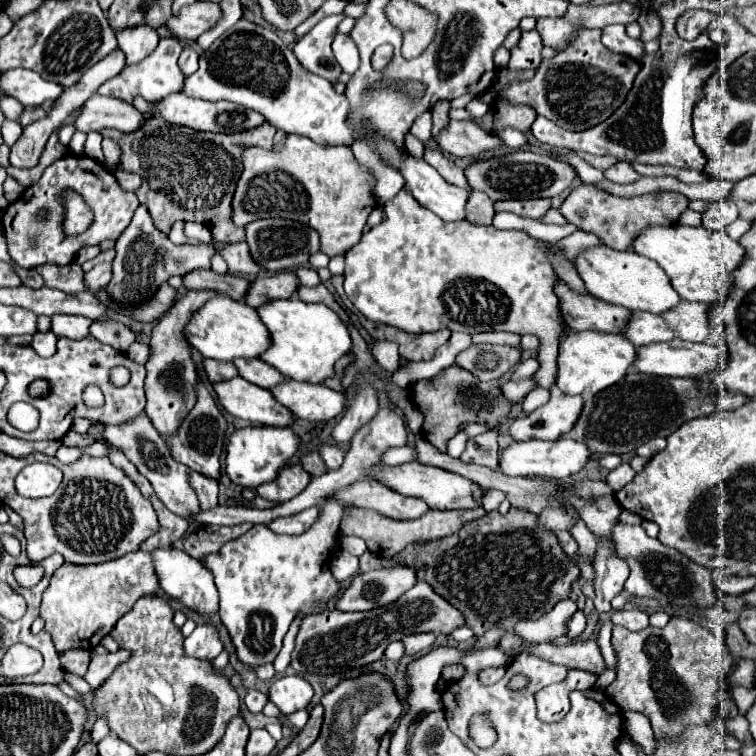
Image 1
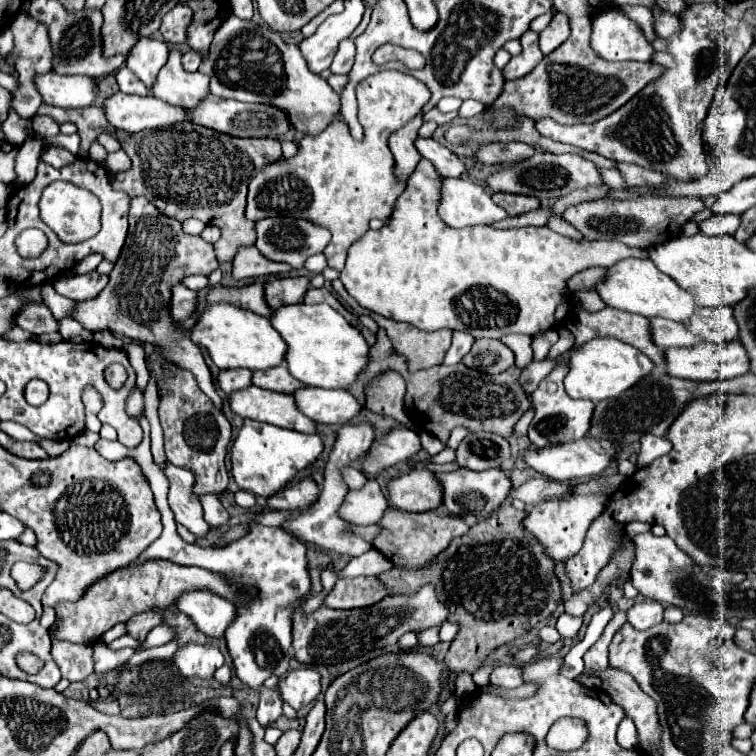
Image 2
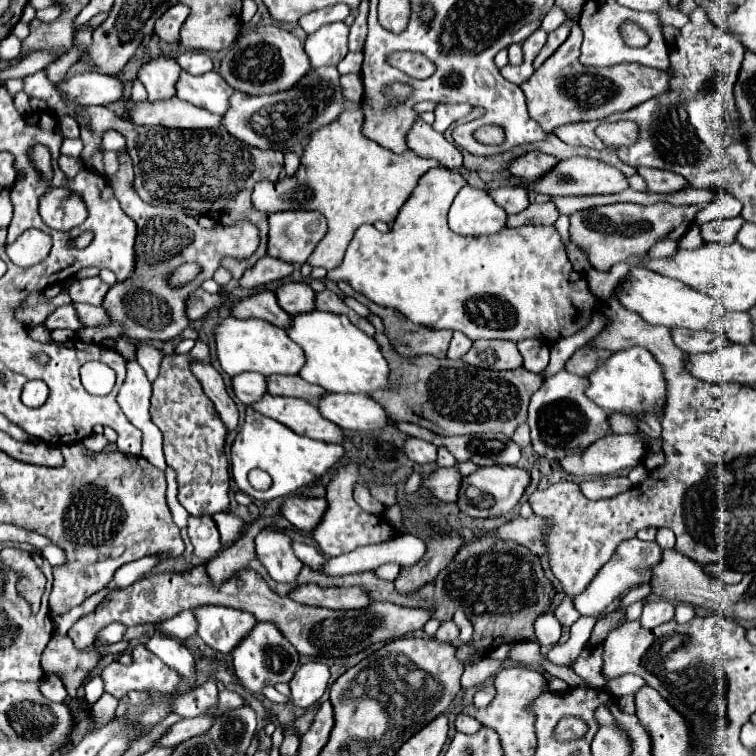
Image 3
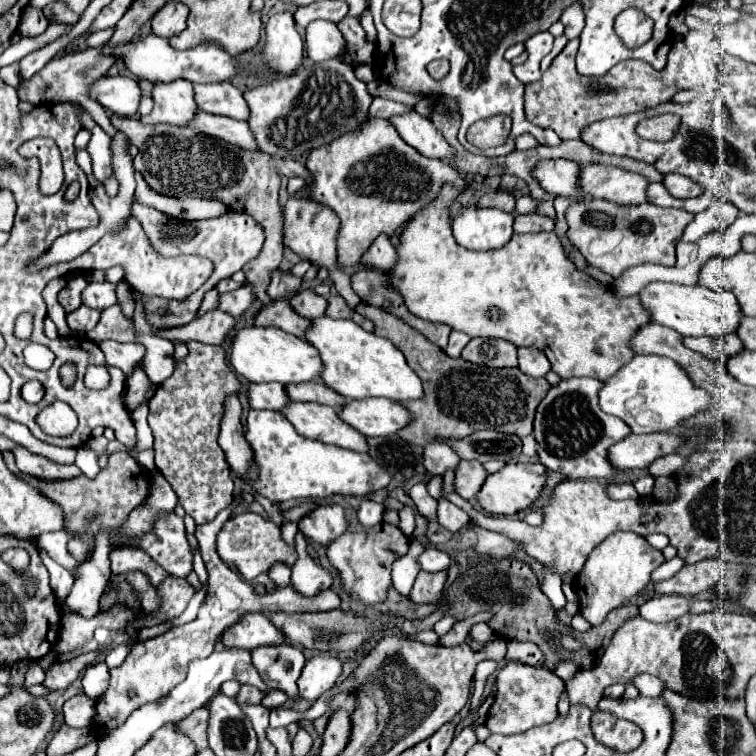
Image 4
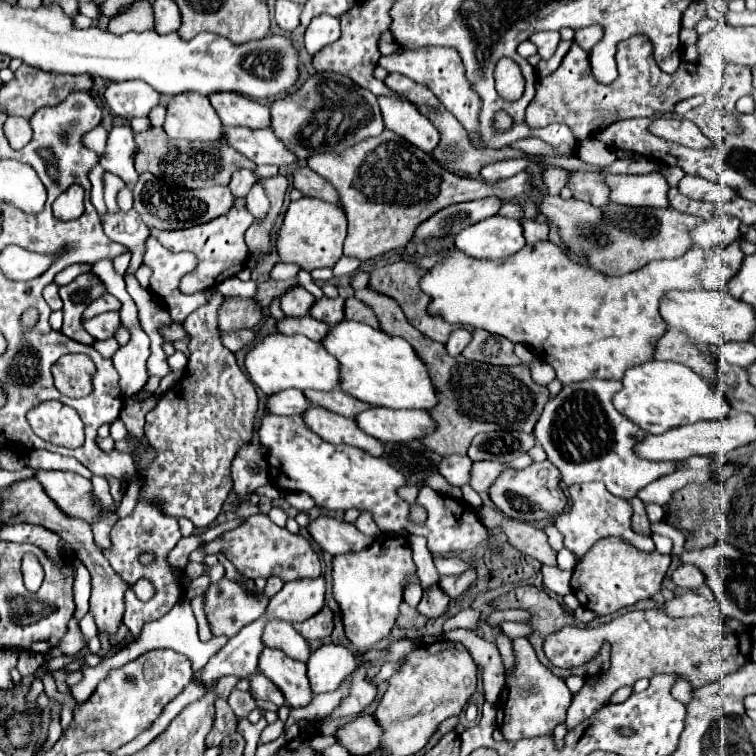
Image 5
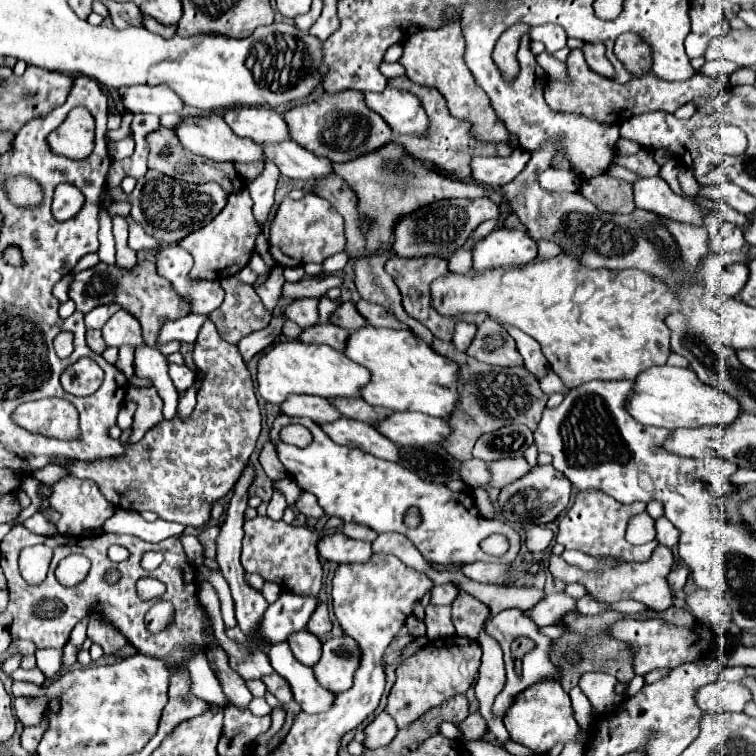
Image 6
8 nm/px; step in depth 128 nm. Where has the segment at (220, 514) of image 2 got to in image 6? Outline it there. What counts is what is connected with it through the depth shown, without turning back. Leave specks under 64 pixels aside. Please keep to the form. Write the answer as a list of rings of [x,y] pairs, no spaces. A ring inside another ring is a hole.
[[[256,516],[244,522],[244,540],[240,562],[246,572],[260,574],[266,582],[280,584],[280,588],[292,590],[296,594],[318,596],[322,588],[322,564],[318,560],[318,532],[304,526],[288,526],[282,520],[276,522],[268,516]],[[182,534],[180,536],[180,542],[184,546],[184,552],[190,560],[192,566],[200,566],[204,562],[204,546],[200,544],[200,540],[196,536],[188,536],[188,534]]]

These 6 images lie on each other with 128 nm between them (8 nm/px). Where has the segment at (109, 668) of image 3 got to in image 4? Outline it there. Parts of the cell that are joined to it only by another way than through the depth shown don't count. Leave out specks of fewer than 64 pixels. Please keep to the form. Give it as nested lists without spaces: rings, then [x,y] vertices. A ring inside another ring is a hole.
[[[236,502],[230,508],[222,510],[212,522],[196,526],[196,532],[194,532],[194,536],[200,544],[200,556],[206,564],[208,582],[210,582],[208,598],[202,604],[202,608],[198,612],[198,618],[180,626],[180,628],[172,628],[166,634],[160,634],[156,638],[134,644],[130,654],[126,656],[124,664],[120,668],[110,670],[110,676],[112,676],[110,686],[96,704],[96,716],[92,720],[92,732],[94,734],[96,732],[104,734],[104,732],[116,728],[142,704],[166,696],[176,684],[180,684],[186,678],[188,662],[210,656],[218,636],[228,626],[232,626],[240,616],[244,616],[248,612],[278,612],[278,610],[284,610],[284,612],[322,612],[322,610],[340,608],[342,600],[330,588],[328,588],[328,592],[320,592],[320,596],[300,596],[300,592],[296,592],[292,586],[284,586],[284,588],[280,588],[272,594],[260,596],[252,590],[252,584],[244,582],[240,578],[240,574],[232,572],[224,564],[224,560],[220,560],[220,556],[216,552],[216,536],[218,536],[222,524],[230,518],[234,506],[236,506]]]

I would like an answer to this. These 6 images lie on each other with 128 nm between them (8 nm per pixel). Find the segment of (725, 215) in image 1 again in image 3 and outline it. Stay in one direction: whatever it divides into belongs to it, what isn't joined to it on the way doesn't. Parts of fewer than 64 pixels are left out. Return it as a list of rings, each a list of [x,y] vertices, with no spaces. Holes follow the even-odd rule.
[[[742,216],[702,224],[702,226],[700,226],[700,230],[702,230],[702,240],[704,240],[704,242],[720,242],[720,244],[734,242],[738,230],[742,228],[742,224],[744,224],[744,218],[742,218]]]

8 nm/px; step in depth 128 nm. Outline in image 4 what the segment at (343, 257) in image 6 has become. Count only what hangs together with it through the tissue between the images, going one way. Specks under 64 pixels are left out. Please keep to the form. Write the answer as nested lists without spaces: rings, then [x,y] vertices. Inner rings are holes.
[[[378,236],[376,244],[372,244],[372,248],[368,248],[368,252],[362,256],[360,262],[362,264],[372,264],[380,270],[390,270],[396,264],[396,252],[394,252],[394,246],[392,246],[390,238]]]

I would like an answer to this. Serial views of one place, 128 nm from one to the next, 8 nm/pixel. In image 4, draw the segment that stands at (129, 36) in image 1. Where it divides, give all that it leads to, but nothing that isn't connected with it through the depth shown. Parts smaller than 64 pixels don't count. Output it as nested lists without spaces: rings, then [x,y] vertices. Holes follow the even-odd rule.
[[[174,80],[172,84],[152,84],[152,112],[140,118],[145,125],[174,124],[184,126],[194,118],[196,102],[192,98],[192,84],[188,80]]]

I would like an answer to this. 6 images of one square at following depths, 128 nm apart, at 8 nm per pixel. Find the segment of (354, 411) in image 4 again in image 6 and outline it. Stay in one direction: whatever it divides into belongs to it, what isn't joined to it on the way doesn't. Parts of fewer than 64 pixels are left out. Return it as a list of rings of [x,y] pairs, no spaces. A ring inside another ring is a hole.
[[[394,412],[388,420],[380,420],[380,424],[374,428],[380,430],[382,436],[388,436],[388,440],[394,444],[412,448],[440,444],[450,434],[450,428],[444,420],[424,416],[422,412]]]

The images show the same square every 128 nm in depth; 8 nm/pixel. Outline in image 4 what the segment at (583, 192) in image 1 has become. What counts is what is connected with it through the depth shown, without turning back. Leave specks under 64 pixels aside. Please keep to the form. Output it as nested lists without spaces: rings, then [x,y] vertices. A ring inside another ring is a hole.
[[[592,200],[592,202],[574,202],[566,210],[568,222],[568,240],[580,254],[586,258],[590,266],[600,268],[602,272],[618,278],[626,268],[638,264],[676,264],[676,246],[674,240],[682,236],[688,222],[692,222],[694,214],[676,208],[660,208],[654,204],[638,204],[624,206],[608,200]]]

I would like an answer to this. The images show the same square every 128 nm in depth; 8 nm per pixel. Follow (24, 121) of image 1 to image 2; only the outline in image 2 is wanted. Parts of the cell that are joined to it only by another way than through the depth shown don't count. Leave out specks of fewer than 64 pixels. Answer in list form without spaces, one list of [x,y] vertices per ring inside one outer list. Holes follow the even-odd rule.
[[[42,104],[36,116],[50,116],[58,124],[74,122],[78,126],[78,134],[82,138],[79,157],[88,158],[88,146],[96,140],[98,134],[110,132],[114,134],[124,152],[132,160],[132,168],[126,172],[116,174],[114,188],[130,194],[130,196],[146,196],[164,216],[186,220],[198,218],[204,224],[214,224],[222,230],[222,238],[214,244],[218,262],[232,262],[238,246],[254,244],[256,232],[254,222],[244,218],[246,206],[246,186],[260,172],[268,162],[278,160],[282,156],[280,142],[272,138],[232,138],[228,134],[220,134],[208,130],[204,126],[196,126],[192,122],[176,124],[172,128],[158,128],[158,130],[142,130],[138,134],[126,134],[112,128],[102,108],[88,106],[88,108],[58,108]]]

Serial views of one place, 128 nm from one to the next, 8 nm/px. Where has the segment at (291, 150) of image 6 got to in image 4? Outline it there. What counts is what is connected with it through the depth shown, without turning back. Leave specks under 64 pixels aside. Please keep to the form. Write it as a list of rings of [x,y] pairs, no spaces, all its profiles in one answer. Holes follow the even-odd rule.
[[[200,110],[200,112],[196,112],[196,120],[192,120],[192,124],[188,124],[188,128],[192,128],[194,132],[216,136],[220,140],[226,140],[226,142],[236,144],[246,150],[256,150],[256,142],[254,142],[254,136],[252,136],[248,124],[244,124],[240,120],[232,120],[228,116],[212,116],[212,114]]]

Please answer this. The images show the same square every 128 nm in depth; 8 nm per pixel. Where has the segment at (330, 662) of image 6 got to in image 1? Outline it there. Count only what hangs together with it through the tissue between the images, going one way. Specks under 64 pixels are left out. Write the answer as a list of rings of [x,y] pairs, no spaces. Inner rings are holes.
[[[288,674],[288,676],[282,676],[272,682],[272,686],[268,690],[268,698],[286,716],[286,714],[302,710],[310,704],[312,686],[302,676]]]

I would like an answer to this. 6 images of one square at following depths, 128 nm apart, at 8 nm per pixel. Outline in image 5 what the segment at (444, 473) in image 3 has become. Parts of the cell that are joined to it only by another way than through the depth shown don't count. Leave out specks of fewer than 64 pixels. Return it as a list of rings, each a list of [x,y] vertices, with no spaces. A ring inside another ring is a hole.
[[[474,462],[472,472],[470,472],[470,486],[488,502],[488,488],[496,480],[496,476],[504,470],[500,462]]]

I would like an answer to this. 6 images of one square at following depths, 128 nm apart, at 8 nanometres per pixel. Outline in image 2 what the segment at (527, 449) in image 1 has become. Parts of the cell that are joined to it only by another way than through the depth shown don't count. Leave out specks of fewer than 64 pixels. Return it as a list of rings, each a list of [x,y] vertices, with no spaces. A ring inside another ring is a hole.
[[[580,438],[568,444],[556,444],[556,448],[528,448],[524,452],[524,462],[532,470],[548,476],[550,480],[584,480],[590,476],[598,476],[602,470],[608,468],[612,458],[616,456],[616,446],[608,440],[598,440],[598,438]]]

